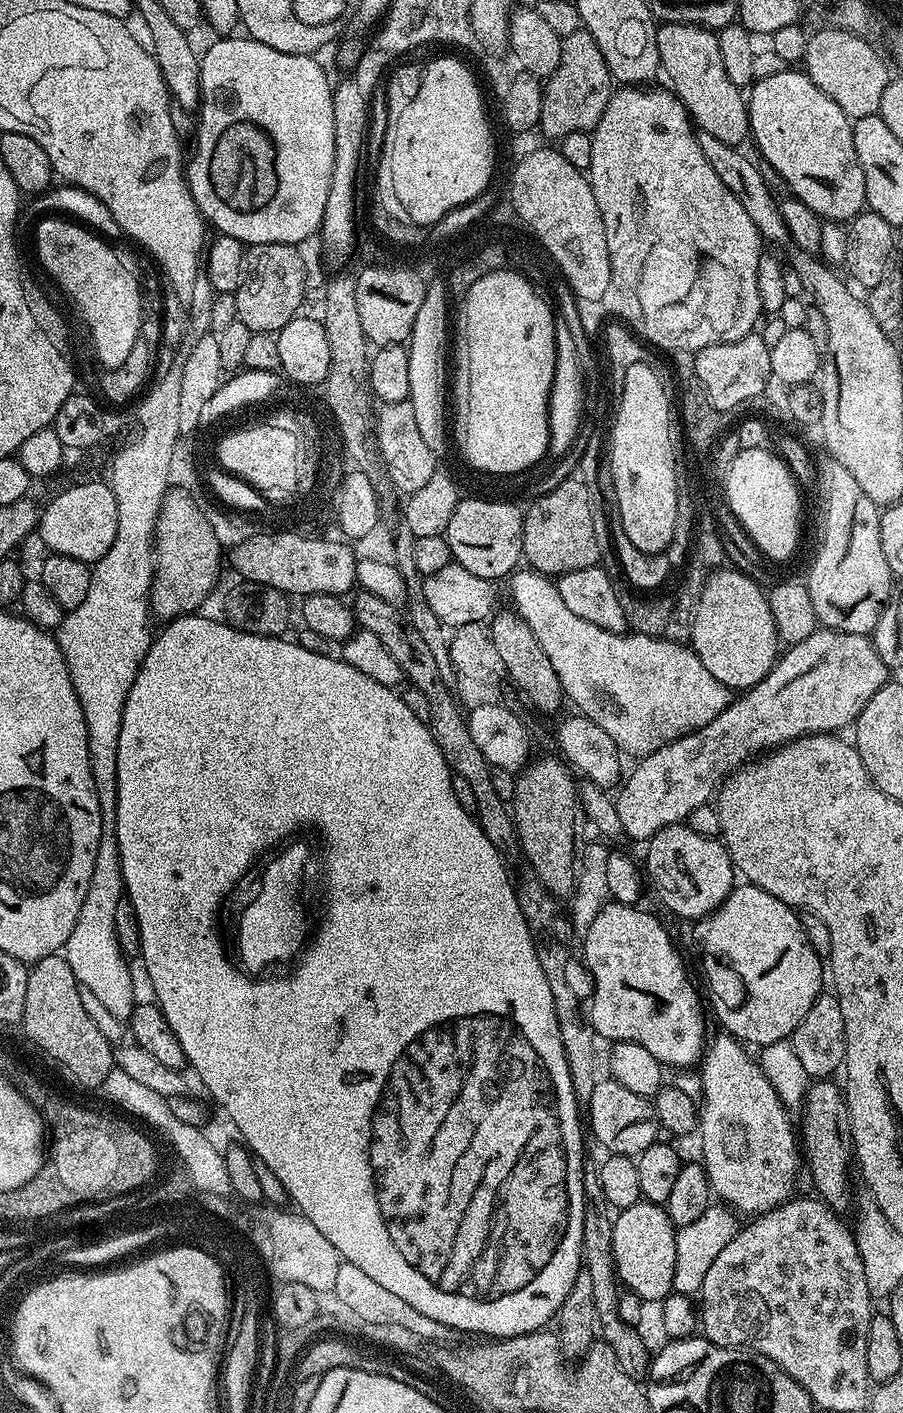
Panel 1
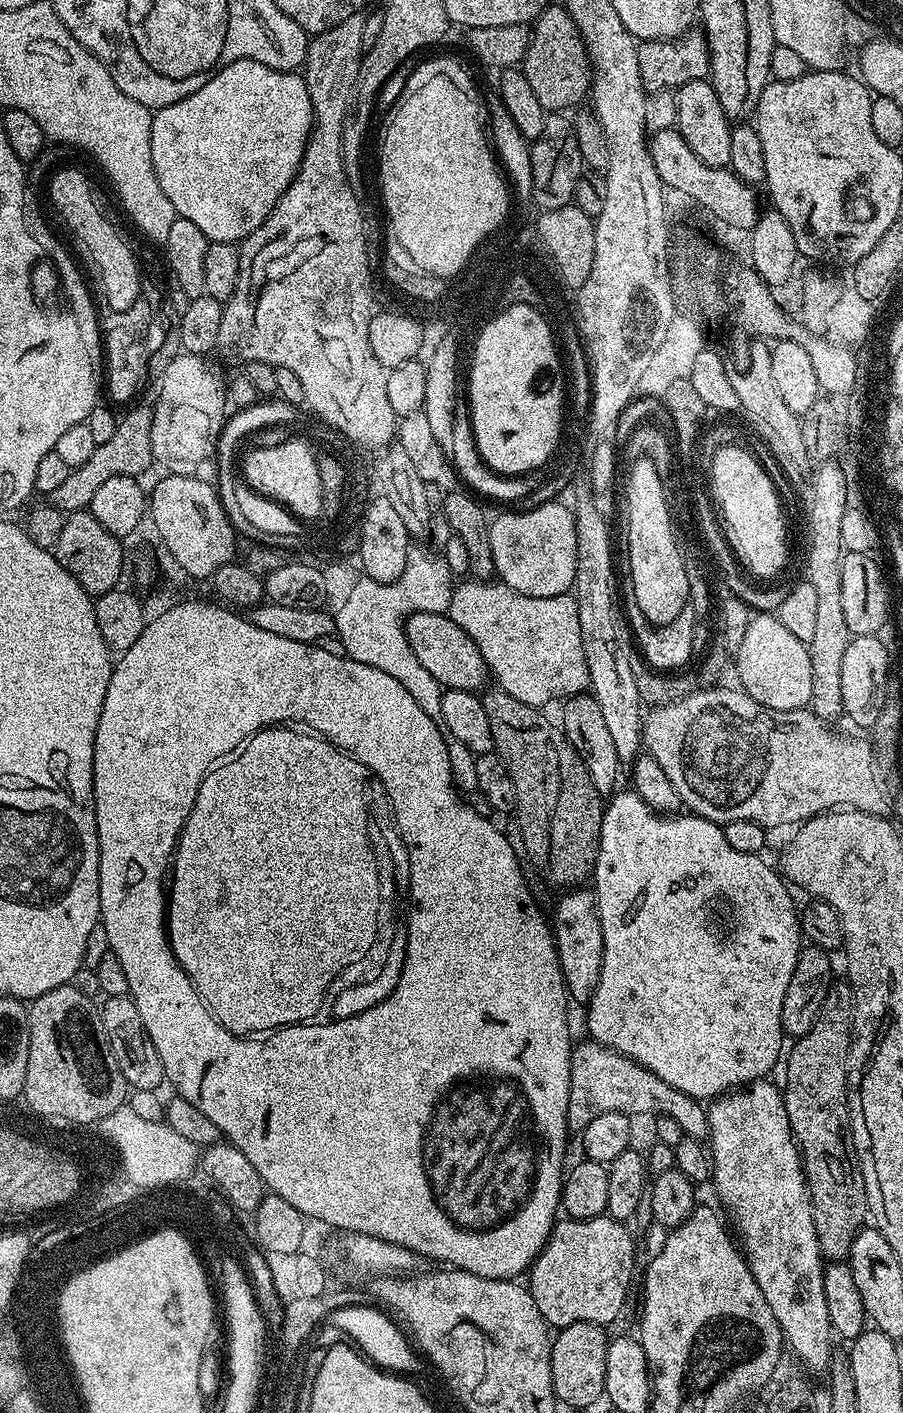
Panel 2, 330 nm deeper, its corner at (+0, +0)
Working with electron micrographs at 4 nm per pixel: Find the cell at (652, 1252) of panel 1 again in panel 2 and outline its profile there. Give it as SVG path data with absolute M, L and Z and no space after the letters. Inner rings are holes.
M605 1214L598 1218L590 1218L589 1220L574 1220L571 1218L557 1219L552 1226L552 1233L546 1242L546 1246L536 1255L536 1260L532 1263L532 1267L526 1273L526 1287L532 1293L534 1302L538 1306L538 1310L542 1314L544 1323L551 1326L553 1329L559 1330L570 1326L574 1322L590 1322L591 1324L598 1324L601 1326L609 1326L620 1316L620 1311L624 1308L624 1302L628 1298L628 1283L632 1280L632 1270L636 1266L636 1248L638 1252L638 1244L632 1241L629 1225L627 1223L613 1220L611 1216Z

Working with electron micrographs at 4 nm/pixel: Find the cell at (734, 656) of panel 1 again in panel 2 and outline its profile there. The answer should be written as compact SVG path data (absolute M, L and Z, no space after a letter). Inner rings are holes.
M756 614L751 617L742 644L734 659L739 687L754 702L770 710L798 710L812 703L810 690L810 654L808 646L798 642L775 614Z

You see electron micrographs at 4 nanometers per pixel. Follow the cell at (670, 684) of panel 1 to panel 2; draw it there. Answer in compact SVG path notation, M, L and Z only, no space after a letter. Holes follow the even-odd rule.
M468 578L453 587L446 615L458 622L458 626L462 626L466 634L470 634L494 680L496 676L495 683L500 691L518 698L518 702L526 702L530 706L540 708L551 700L559 701L561 698L579 696L590 685L590 670L586 666L582 634L578 630L578 606L575 595L530 598L506 587L503 582L485 582Z

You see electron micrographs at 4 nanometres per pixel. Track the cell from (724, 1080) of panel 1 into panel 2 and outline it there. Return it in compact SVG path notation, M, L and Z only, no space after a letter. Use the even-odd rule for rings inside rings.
M768 1078L758 1080L754 1084L718 1096L707 1105L706 1144L712 1162L710 1184L711 1187L716 1187L716 1196L724 1203L730 1224L732 1219L733 1226L740 1231L739 1247L748 1261L748 1270L752 1273L758 1290L762 1290L762 1298L766 1298L770 1310L774 1310L774 1318L778 1318L778 1326L787 1347L792 1348L808 1367L823 1373L834 1358L832 1313L828 1311L824 1293L826 1261L820 1255L808 1183L804 1177L804 1163L790 1130L790 1118L786 1118L784 1093L771 1082L773 1083Z

